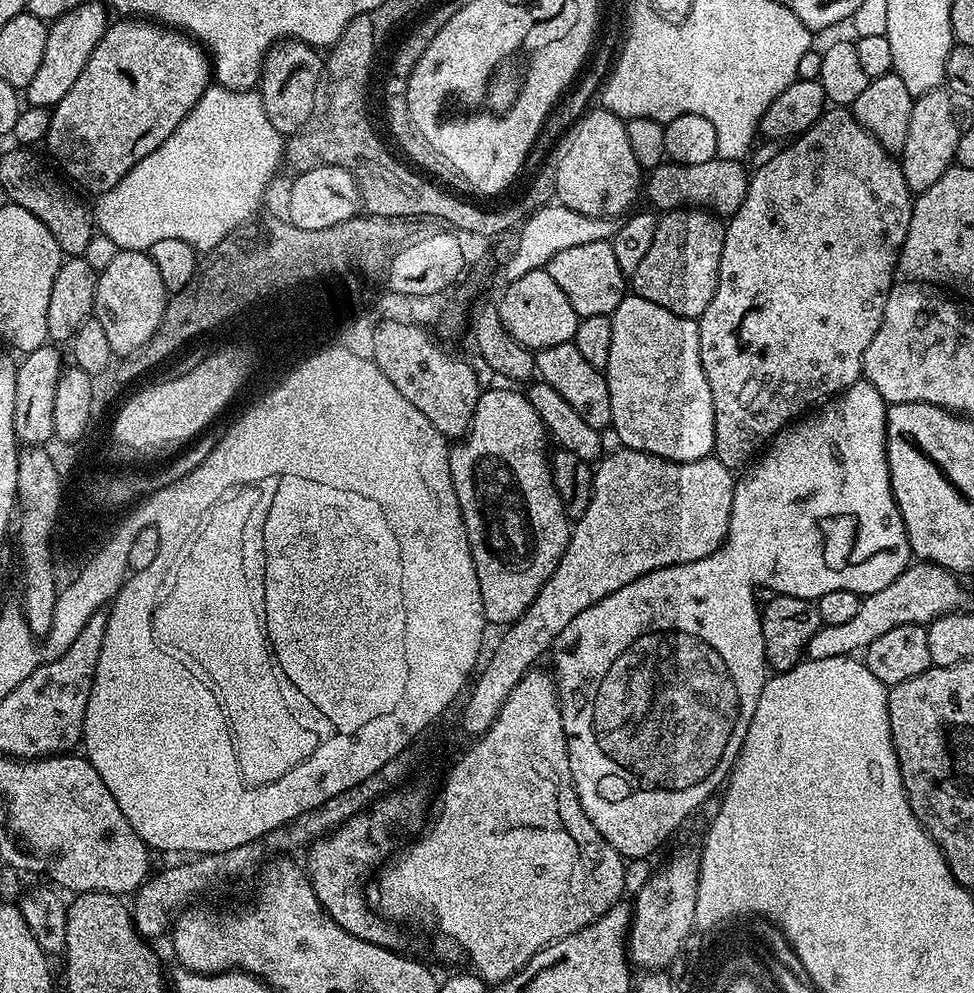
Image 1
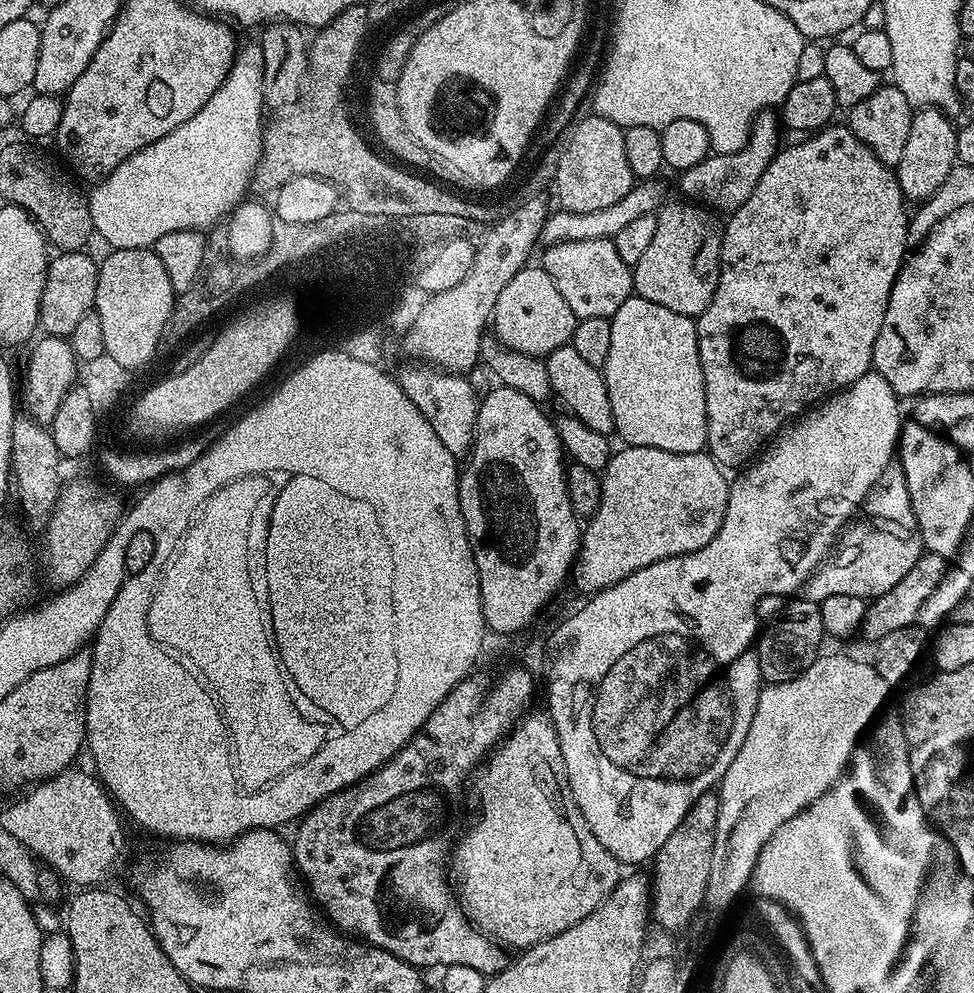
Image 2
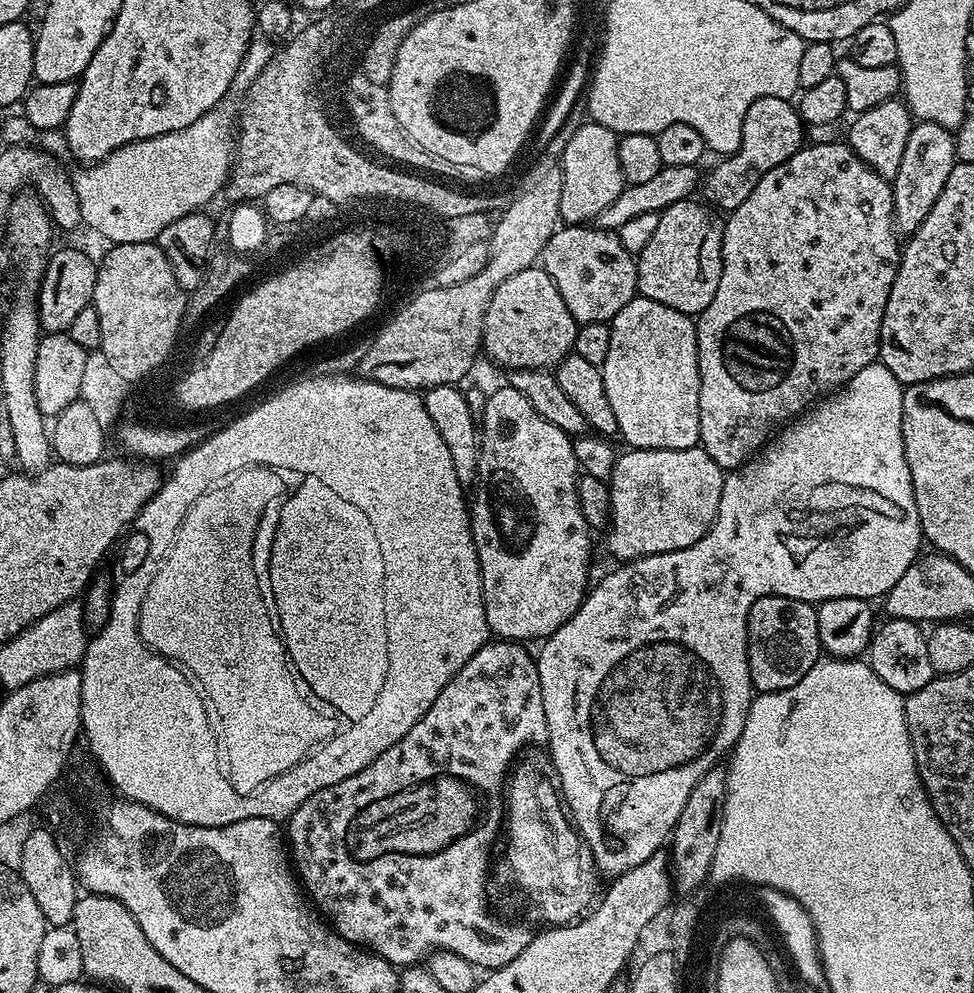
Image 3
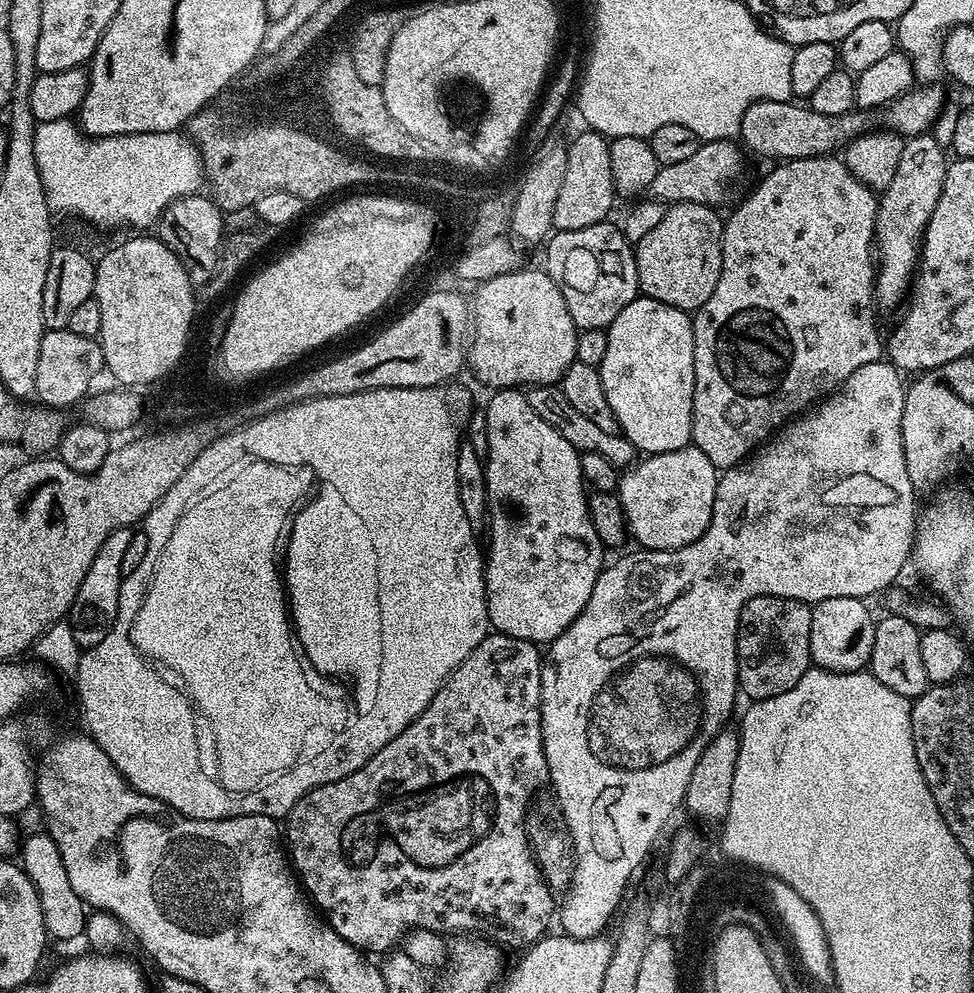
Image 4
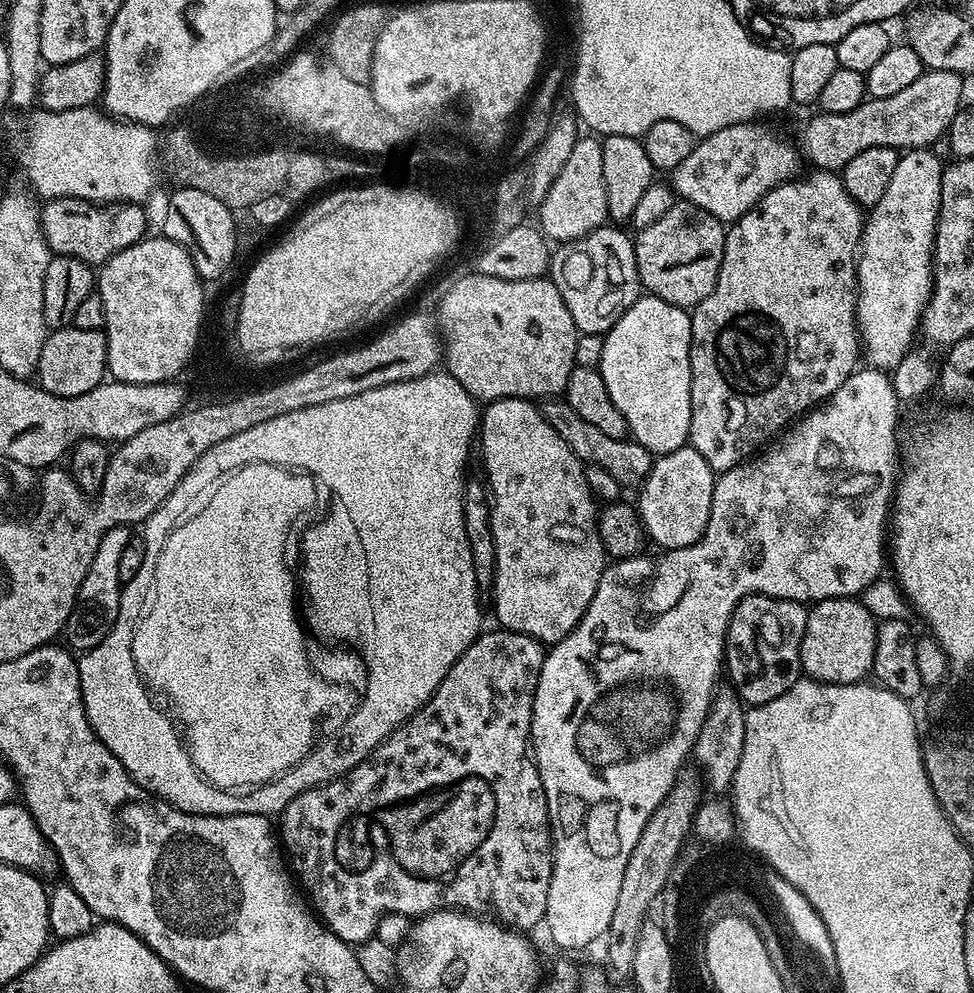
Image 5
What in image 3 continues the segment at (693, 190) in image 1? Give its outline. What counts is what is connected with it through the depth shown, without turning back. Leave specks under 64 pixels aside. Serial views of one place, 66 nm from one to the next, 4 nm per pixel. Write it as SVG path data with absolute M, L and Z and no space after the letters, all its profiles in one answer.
M773 95L755 99L742 120L742 142L739 143L738 150L719 159L719 163L711 168L705 180L703 177L702 192L704 188L707 196L705 199L724 212L737 209L770 169L781 165L803 147L802 130L803 120L791 101L774 98Z

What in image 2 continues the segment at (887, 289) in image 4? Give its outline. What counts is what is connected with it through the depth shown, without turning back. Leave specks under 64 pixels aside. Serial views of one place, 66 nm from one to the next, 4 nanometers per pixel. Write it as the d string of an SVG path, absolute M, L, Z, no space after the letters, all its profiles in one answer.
M921 108L913 115L910 134L906 138L906 150L902 153L902 162L898 162L894 169L905 201L929 200L942 186L942 182L946 182L953 168L957 167L957 125L948 120L951 119L938 108Z

